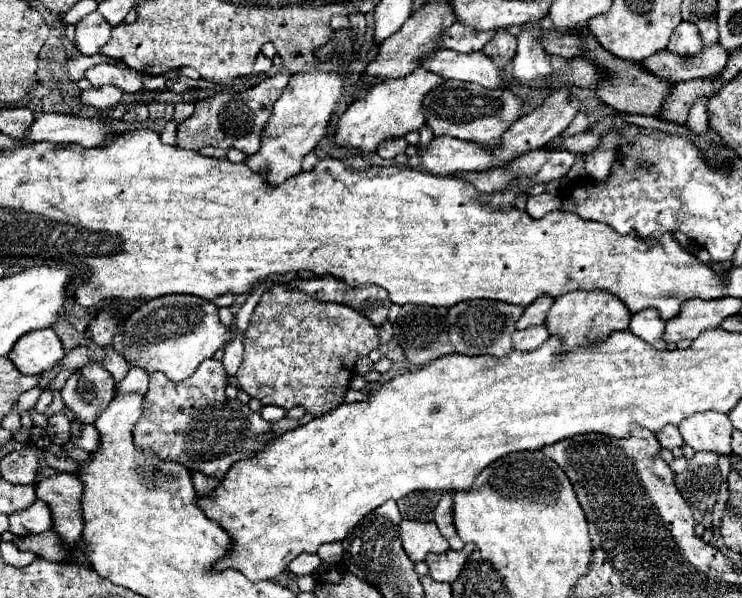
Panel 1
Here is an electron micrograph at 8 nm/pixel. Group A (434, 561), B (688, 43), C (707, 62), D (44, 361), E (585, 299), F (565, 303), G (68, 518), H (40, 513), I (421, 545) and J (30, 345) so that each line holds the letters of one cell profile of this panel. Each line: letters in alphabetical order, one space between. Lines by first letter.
A
B
C
D J
E F
G
H
I

